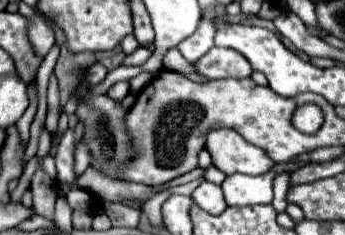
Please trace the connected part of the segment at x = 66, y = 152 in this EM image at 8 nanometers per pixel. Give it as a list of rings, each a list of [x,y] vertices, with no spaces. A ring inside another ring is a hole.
[[[68,129],[60,141],[58,147],[58,155],[54,157],[56,161],[56,171],[58,171],[58,181],[66,181],[70,183],[72,189],[78,189],[76,185],[76,175],[74,175],[74,155],[72,155],[72,147],[74,147],[74,131]]]

